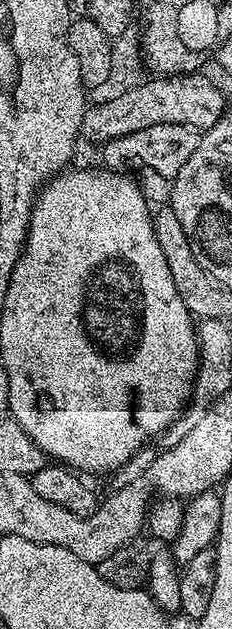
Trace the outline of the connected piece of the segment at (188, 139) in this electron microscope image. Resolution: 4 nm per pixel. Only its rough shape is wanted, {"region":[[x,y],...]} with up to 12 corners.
{"region":[[183,124],[148,126],[101,149],[111,172],[143,172],[147,201],[169,201],[199,139]]}

